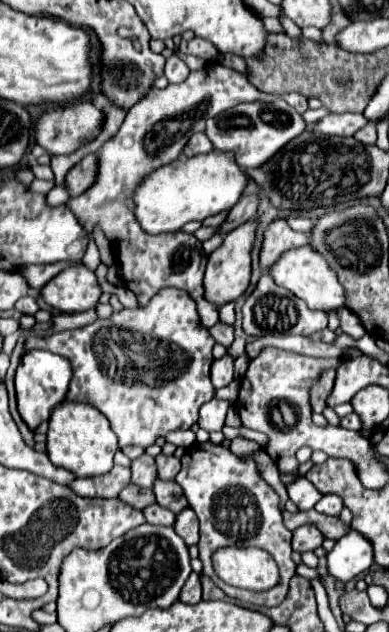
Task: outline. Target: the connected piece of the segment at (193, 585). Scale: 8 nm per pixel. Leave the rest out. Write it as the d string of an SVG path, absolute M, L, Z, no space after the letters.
M193 572L189 576L187 584L181 590L181 598L179 600L185 602L185 604L197 604L197 602L201 602L201 582L199 582L199 574Z

